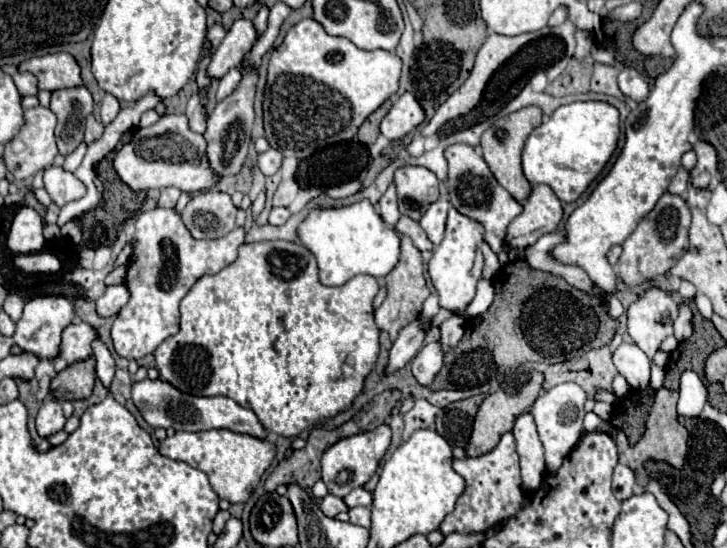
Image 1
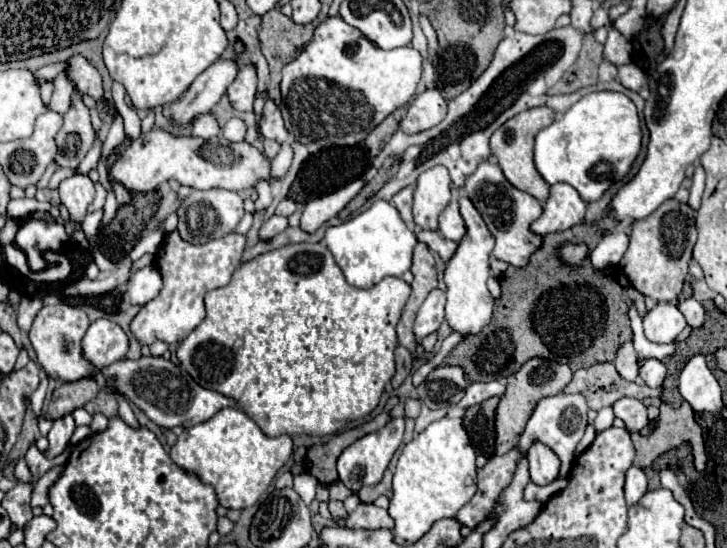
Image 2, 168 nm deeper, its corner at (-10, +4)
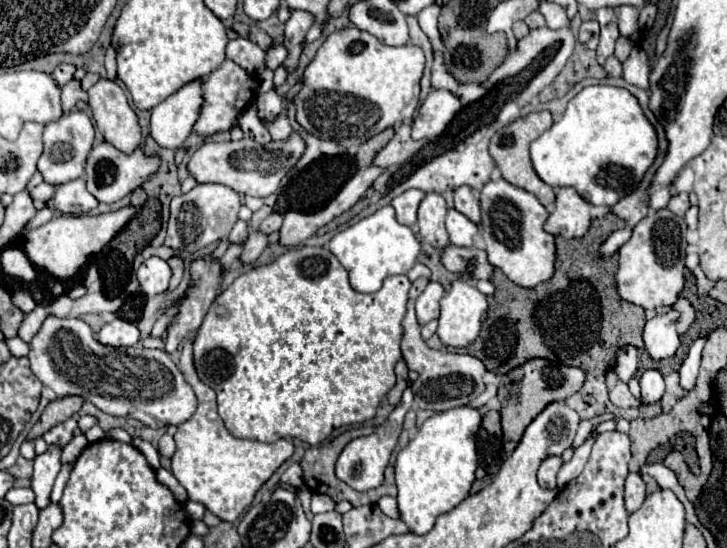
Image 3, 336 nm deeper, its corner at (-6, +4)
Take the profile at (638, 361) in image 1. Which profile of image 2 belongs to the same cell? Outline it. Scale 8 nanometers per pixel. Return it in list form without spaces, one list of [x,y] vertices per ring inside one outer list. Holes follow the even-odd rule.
[[[647,358],[639,368],[639,376],[645,380],[649,388],[659,388],[665,380],[665,364],[657,358]]]

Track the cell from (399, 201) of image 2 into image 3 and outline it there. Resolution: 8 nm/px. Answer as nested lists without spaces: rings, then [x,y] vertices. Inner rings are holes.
[[[407,190],[403,192],[401,196],[393,198],[393,208],[397,212],[397,220],[405,226],[409,226],[413,230],[417,229],[417,211],[421,200],[425,198],[425,192],[423,190]]]

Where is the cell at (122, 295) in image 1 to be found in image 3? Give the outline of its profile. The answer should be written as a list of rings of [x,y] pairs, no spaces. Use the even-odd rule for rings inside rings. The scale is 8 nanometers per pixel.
[[[149,258],[139,266],[137,280],[139,280],[145,296],[157,296],[157,294],[163,294],[167,290],[171,274],[173,272],[165,260]]]

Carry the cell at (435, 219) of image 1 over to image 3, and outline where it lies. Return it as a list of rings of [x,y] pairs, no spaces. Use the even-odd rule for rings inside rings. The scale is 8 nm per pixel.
[[[457,210],[447,212],[447,232],[451,238],[451,244],[455,246],[473,246],[473,238],[479,232],[479,226],[471,222],[467,216],[463,216]]]

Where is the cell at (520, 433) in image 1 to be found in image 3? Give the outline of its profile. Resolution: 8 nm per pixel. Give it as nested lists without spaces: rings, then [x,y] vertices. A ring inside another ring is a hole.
[[[549,456],[547,460],[543,460],[543,464],[539,466],[539,472],[537,472],[539,486],[541,486],[541,488],[549,488],[549,490],[557,488],[557,484],[555,484],[555,476],[557,476],[559,468],[561,468],[561,458],[557,458],[557,456]]]

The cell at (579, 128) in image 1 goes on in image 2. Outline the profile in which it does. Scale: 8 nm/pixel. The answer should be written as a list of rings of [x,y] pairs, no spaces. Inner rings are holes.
[[[591,92],[535,136],[535,166],[547,184],[571,184],[585,202],[599,200],[611,182],[623,178],[641,148],[641,124],[635,104],[621,92]]]

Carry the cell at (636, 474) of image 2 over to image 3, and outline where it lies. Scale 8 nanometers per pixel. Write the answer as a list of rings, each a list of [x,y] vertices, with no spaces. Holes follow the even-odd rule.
[[[629,474],[627,476],[627,482],[625,482],[625,506],[627,506],[627,512],[635,512],[641,508],[645,500],[645,482],[641,480],[639,474]]]

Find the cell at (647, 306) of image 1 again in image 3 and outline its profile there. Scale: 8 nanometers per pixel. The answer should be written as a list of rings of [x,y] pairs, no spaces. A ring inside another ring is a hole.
[[[671,310],[663,316],[655,316],[653,320],[649,320],[645,324],[643,340],[645,340],[647,352],[653,360],[671,358],[677,352],[677,348],[679,348],[679,334],[675,330],[677,318],[679,318],[679,314],[675,310]]]

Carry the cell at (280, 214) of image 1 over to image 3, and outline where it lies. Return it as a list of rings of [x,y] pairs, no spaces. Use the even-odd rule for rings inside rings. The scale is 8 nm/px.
[[[253,230],[249,234],[249,240],[243,246],[241,256],[239,256],[241,264],[253,264],[261,256],[261,252],[265,250],[265,246],[267,246],[267,236],[259,236],[259,232]]]

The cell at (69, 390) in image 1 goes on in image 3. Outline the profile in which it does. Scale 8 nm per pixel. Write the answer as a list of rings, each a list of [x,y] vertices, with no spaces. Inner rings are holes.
[[[67,396],[67,398],[59,398],[55,402],[49,402],[45,412],[41,414],[41,420],[27,434],[27,440],[35,440],[35,438],[43,436],[47,430],[51,430],[53,426],[65,422],[75,412],[79,412],[81,406],[83,406],[83,398],[79,398],[79,396]]]

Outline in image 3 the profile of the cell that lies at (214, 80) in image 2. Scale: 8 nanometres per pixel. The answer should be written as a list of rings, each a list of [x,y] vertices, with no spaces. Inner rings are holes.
[[[201,80],[185,84],[181,90],[157,104],[151,110],[151,136],[155,142],[161,148],[181,148],[185,138],[191,134],[201,104]]]

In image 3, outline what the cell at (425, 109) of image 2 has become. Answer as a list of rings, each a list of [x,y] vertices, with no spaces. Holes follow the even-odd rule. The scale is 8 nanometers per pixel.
[[[431,90],[413,120],[413,140],[437,138],[453,116],[461,110],[461,100],[449,90]]]

